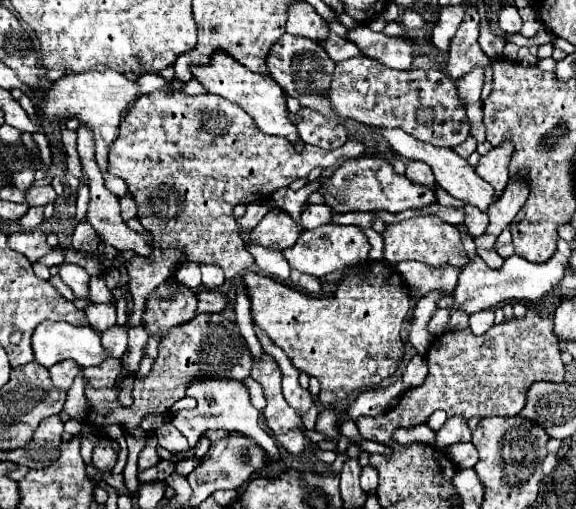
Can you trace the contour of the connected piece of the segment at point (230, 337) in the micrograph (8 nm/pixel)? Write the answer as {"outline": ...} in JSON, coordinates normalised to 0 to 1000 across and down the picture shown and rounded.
{"outline":[[[384,615],[373,619],[342,619],[339,627],[304,639],[293,646],[293,662],[280,670],[276,701],[266,713],[262,733],[252,749],[234,749],[231,756],[231,796],[224,804],[203,792],[203,764],[189,768],[161,768],[148,760],[148,776],[155,784],[155,800],[165,811],[165,835],[210,835],[217,843],[241,839],[252,815],[286,811],[304,788],[321,780],[321,760],[332,745],[349,741],[398,741],[398,745],[429,745],[439,725],[439,701],[425,674],[425,666],[411,654],[408,635],[391,627]]]}

